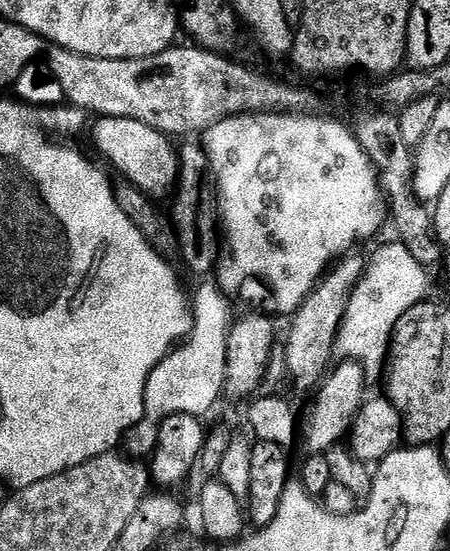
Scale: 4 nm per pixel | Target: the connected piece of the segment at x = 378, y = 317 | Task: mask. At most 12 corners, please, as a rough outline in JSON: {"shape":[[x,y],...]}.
{"shape":[[399,241],[369,260],[335,354],[374,385],[429,272]]}

